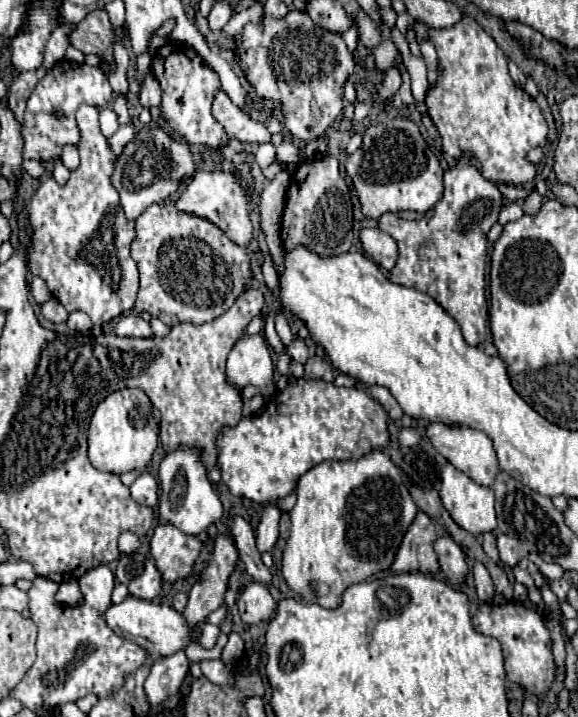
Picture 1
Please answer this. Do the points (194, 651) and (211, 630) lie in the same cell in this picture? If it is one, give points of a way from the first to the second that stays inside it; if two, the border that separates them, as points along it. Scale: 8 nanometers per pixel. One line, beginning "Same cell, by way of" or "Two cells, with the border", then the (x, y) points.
Two cells, with the border (195, 639), (197, 642), (199, 642), (199, 644), (201, 644), (201, 646), (203, 646), (203, 648), (217, 648)

